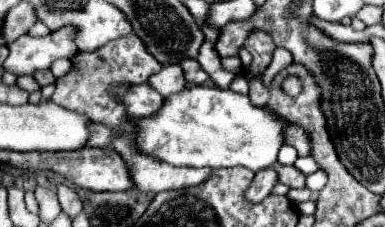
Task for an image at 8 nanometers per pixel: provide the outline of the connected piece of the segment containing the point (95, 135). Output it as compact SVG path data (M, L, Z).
M95 124L95 130L91 130L91 146L109 146L111 140L111 130L107 130L103 124Z

